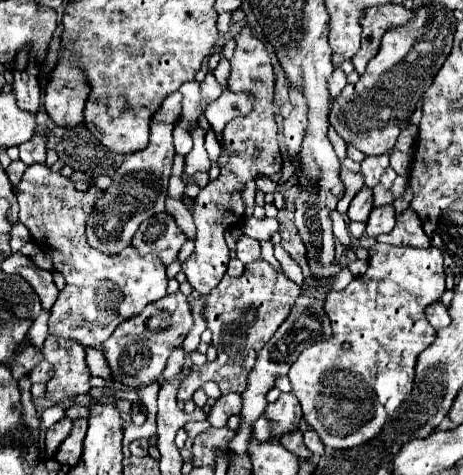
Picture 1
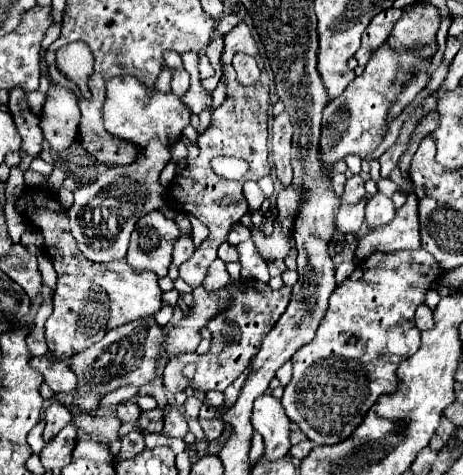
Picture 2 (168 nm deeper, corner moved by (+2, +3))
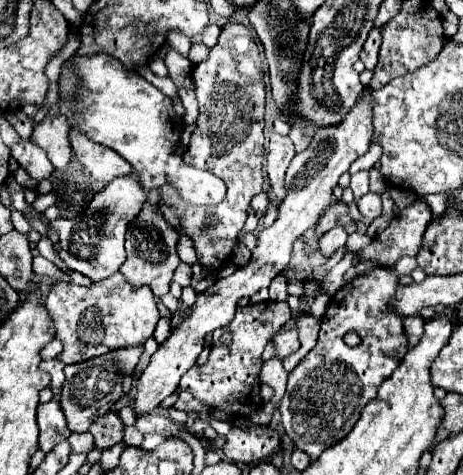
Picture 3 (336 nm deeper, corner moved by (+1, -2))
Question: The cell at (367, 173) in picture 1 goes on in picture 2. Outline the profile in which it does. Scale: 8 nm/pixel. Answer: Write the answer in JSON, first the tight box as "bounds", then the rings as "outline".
{"bounds":[340,173,366,203],"outline":[[[356,173],[356,175],[352,175],[352,177],[348,179],[346,191],[344,191],[344,195],[342,195],[340,201],[342,201],[342,203],[356,203],[356,201],[360,201],[364,195],[366,195],[364,179]]]}

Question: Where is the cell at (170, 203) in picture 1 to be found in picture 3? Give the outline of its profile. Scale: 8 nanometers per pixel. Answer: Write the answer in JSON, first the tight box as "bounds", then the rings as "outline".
{"bounds":[175,264,193,288],"outline":[[[181,264],[177,270],[175,270],[175,282],[181,286],[181,288],[185,288],[185,286],[191,286],[191,278],[193,278],[193,274],[191,274],[191,266],[187,266],[187,264]]]}

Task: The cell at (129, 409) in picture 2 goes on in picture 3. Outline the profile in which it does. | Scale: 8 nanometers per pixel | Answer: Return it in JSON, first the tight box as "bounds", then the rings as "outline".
{"bounds":[89,412,123,450],"outline":[[[107,412],[105,416],[97,418],[89,432],[93,434],[95,440],[95,448],[97,450],[107,450],[111,446],[115,446],[117,442],[121,442],[123,438],[123,422],[119,420],[119,416],[115,412]]]}

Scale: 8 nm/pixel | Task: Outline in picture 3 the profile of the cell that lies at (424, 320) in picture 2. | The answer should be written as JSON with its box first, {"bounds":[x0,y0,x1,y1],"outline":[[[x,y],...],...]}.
{"bounds":[403,316,423,346],"outline":[[[415,316],[415,318],[403,318],[403,332],[407,336],[407,344],[415,346],[415,342],[419,342],[419,334],[423,334],[423,318]]]}

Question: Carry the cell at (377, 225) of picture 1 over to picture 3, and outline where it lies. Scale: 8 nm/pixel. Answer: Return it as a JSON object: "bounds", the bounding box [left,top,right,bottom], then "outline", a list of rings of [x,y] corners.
{"bounds":[357,192,381,220],"outline":[[[367,192],[365,196],[357,200],[357,206],[359,206],[359,212],[369,220],[375,220],[381,216],[381,196],[379,194]]]}

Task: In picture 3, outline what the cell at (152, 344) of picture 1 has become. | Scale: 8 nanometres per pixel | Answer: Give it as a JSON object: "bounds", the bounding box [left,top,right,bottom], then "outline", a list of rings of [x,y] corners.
{"bounds":[61,346,143,434],"outline":[[[135,346],[127,350],[115,350],[107,356],[91,358],[81,364],[65,366],[63,370],[65,384],[61,388],[61,410],[67,418],[67,428],[71,432],[77,432],[77,434],[87,432],[91,422],[95,422],[95,418],[109,412],[109,406],[117,398],[121,398],[121,380],[127,376],[127,372],[135,370],[141,352],[143,352],[143,346]]]}

